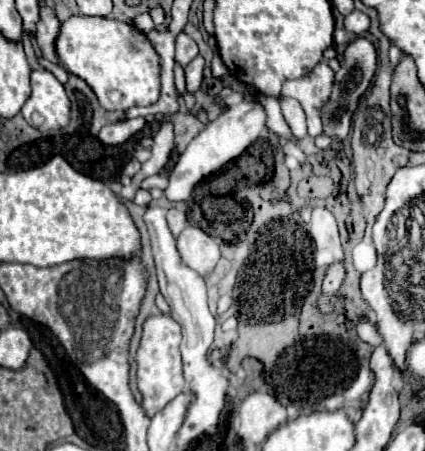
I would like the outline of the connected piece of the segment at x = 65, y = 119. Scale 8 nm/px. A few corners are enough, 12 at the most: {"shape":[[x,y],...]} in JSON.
{"shape":[[51,71],[31,73],[21,115],[37,129],[69,123],[71,103]]}

